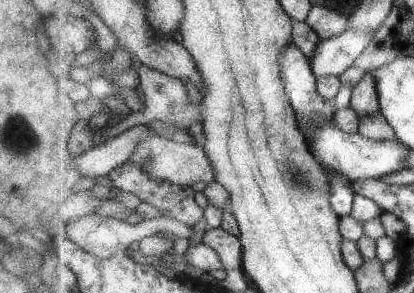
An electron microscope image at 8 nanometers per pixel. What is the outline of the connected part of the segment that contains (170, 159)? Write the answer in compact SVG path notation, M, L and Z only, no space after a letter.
M156 134L150 141L146 141L141 145L131 160L136 161L138 165L142 165L142 169L152 179L170 181L170 183L174 183L174 185L178 185L178 187L184 188L187 191L192 190L196 183L210 184L216 179L214 165L203 147L198 147L198 145L194 144L178 143Z

